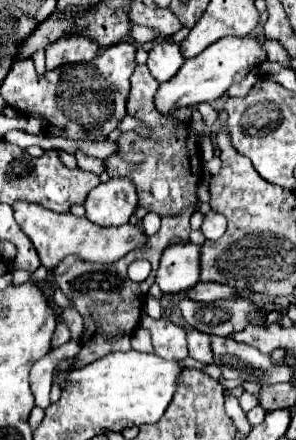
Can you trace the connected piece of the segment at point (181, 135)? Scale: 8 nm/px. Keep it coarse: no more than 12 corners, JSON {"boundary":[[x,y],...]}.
{"boundary":[[139,64],[127,114],[153,128],[121,134],[109,176],[135,184],[159,216],[197,204],[203,160],[191,124],[167,122],[159,82]]}

